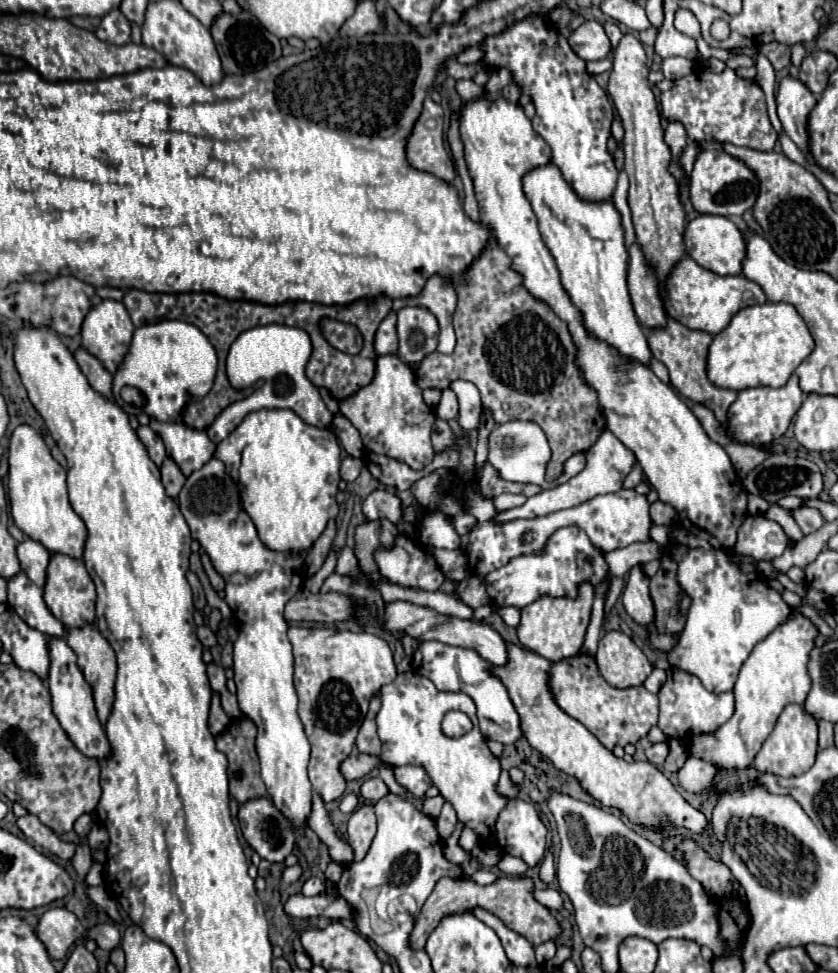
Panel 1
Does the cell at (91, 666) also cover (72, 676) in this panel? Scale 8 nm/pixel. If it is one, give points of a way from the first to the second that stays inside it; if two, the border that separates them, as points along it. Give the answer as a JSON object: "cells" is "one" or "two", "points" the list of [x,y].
{"cells":"two","points":[[65,638],[68,646],[76,653],[80,670],[84,673],[88,684],[92,686],[98,718],[105,725]]}

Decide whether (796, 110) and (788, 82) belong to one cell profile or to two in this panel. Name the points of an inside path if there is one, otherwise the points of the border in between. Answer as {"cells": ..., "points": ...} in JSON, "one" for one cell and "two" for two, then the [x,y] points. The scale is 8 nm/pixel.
{"cells":"one","points":[[792,97]]}

